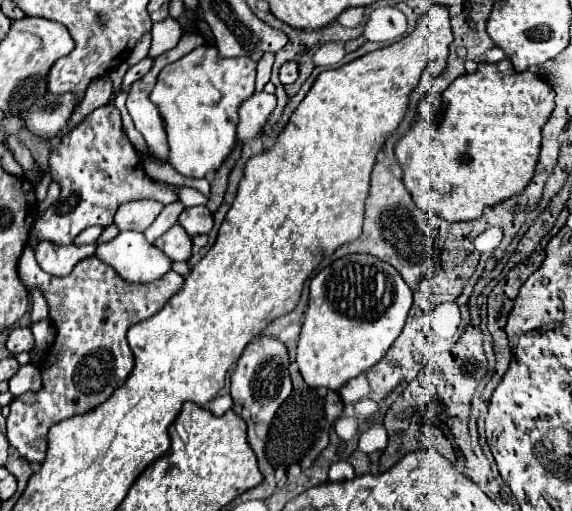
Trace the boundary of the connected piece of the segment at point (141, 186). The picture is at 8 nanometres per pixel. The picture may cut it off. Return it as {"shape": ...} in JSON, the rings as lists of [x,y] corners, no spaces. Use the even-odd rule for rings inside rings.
{"shape":[[[114,103],[94,109],[80,125],[62,137],[60,145],[50,153],[48,173],[52,181],[60,185],[62,193],[58,203],[50,205],[48,211],[36,219],[30,235],[36,235],[40,241],[54,241],[58,245],[70,245],[74,237],[86,227],[112,225],[114,213],[122,203],[154,199],[162,205],[170,205],[172,201],[178,201],[176,187],[152,181],[144,173],[140,155],[128,141],[122,129],[120,111]]]}

